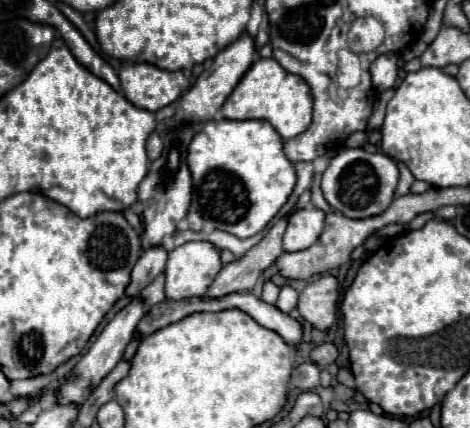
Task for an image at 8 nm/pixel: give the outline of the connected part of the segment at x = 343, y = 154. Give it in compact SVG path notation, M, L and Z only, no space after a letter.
M341 148L323 172L321 188L325 200L347 218L371 218L387 210L395 198L399 170L395 160L383 152L365 152L363 148Z

